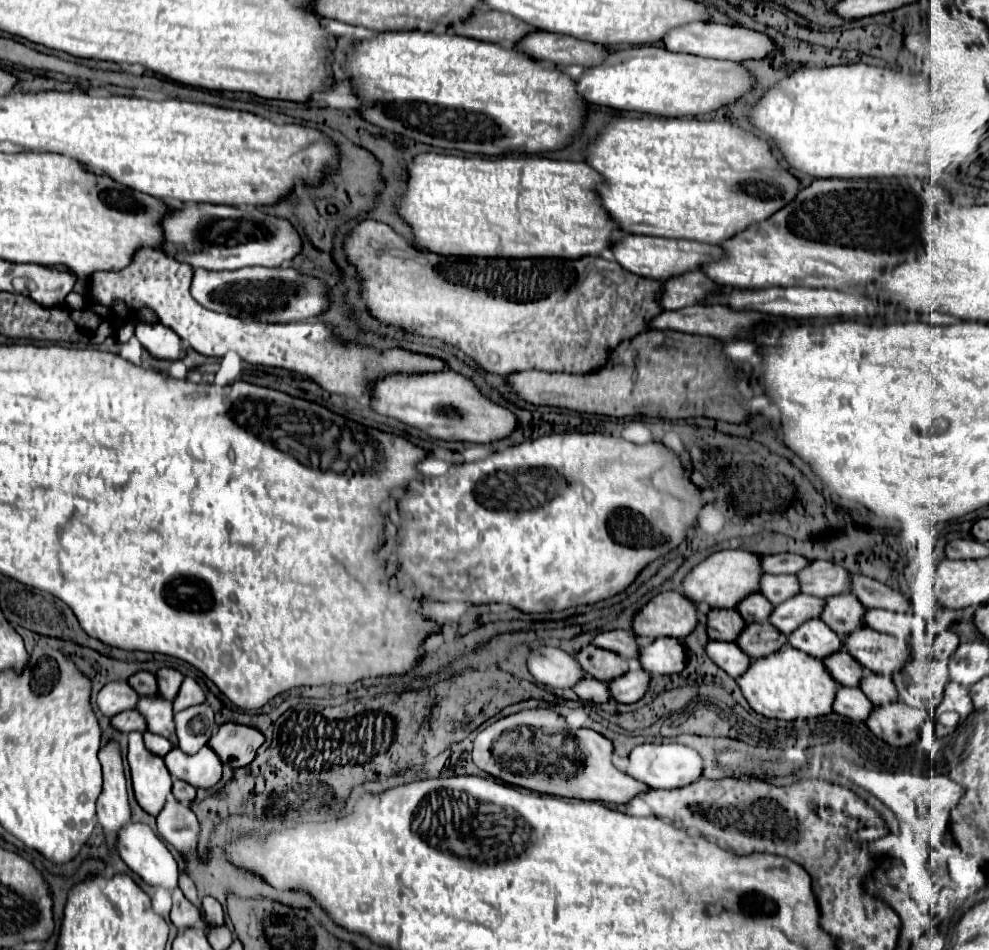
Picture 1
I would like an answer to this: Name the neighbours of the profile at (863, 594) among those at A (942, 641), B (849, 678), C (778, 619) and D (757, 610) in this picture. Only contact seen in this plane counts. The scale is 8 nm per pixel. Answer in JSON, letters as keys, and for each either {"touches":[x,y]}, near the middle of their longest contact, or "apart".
{"A":"apart","B":"apart","C":"apart","D":"apart"}

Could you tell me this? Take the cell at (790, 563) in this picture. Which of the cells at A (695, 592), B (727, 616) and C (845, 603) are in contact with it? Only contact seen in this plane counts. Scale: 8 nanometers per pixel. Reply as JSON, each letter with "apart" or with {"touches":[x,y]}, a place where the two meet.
{"A":{"touches":[759,563]},"B":"apart","C":"apart"}

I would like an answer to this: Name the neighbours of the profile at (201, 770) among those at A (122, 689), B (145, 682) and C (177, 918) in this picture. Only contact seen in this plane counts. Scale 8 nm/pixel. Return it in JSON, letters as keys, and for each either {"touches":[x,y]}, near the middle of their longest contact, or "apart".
{"A":"apart","B":"apart","C":"apart"}

